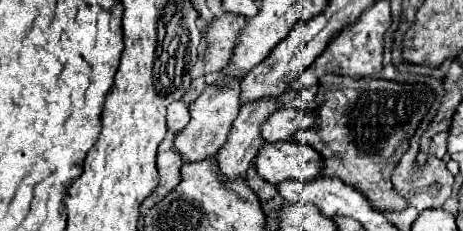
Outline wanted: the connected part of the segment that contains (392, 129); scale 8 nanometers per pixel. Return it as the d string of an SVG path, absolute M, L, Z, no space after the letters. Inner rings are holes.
M326 75L318 81L318 95L316 95L318 107L314 109L316 123L308 129L298 129L292 139L312 147L322 157L322 175L326 177L338 177L350 187L358 189L376 209L388 209L388 211L402 211L408 207L408 201L400 197L390 183L390 175L394 171L396 161L406 151L408 139L418 129L420 121L426 117L428 109L434 103L434 91L430 91L424 85L400 85L392 81L382 79L352 79L342 75Z

